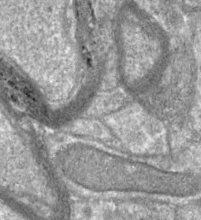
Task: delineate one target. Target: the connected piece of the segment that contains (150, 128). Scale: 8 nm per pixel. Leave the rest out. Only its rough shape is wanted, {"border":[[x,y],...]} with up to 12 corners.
{"border":[[140,101],[100,118],[123,151],[169,156],[168,123]]}

